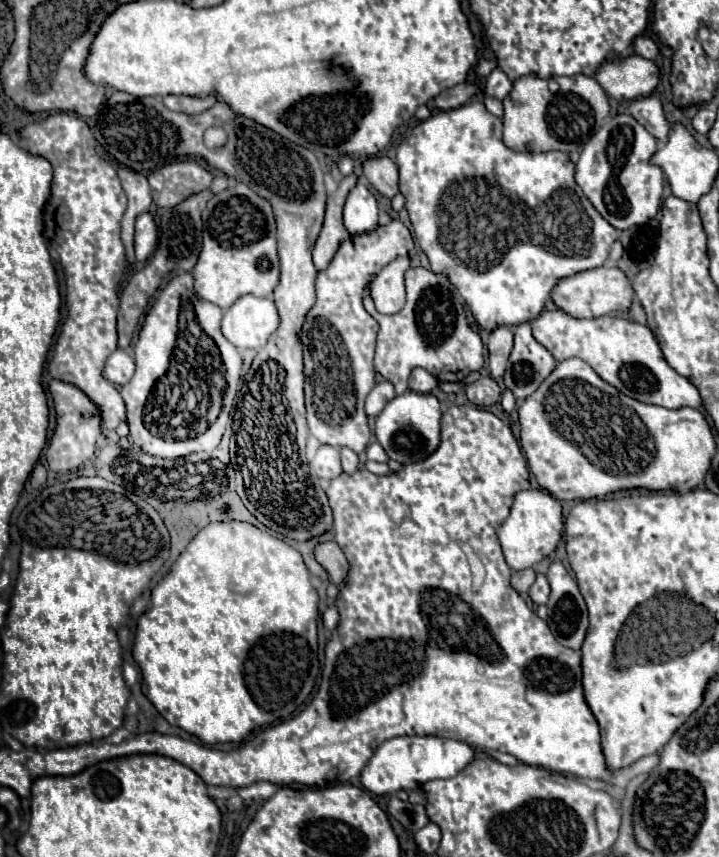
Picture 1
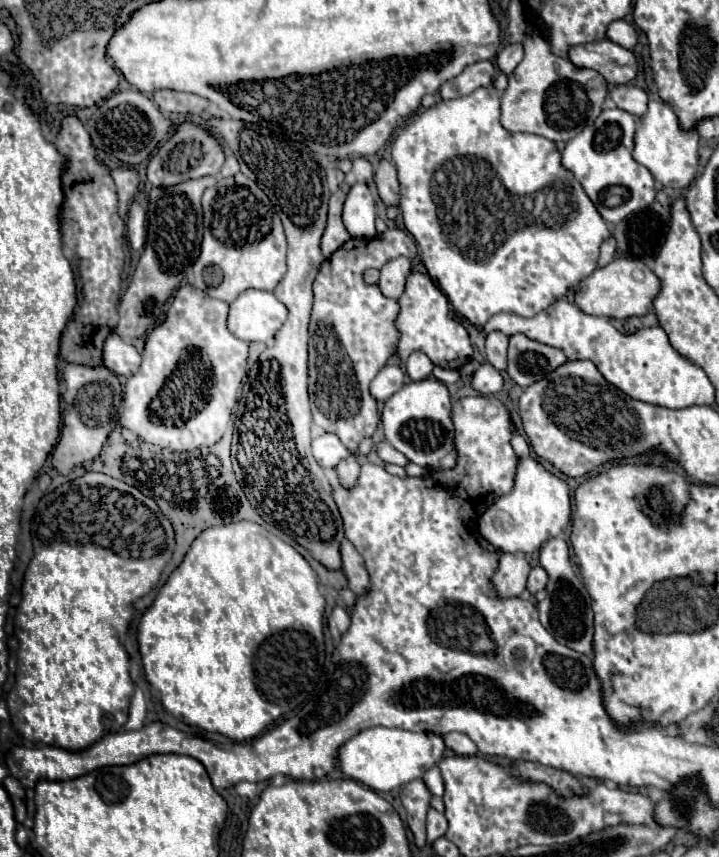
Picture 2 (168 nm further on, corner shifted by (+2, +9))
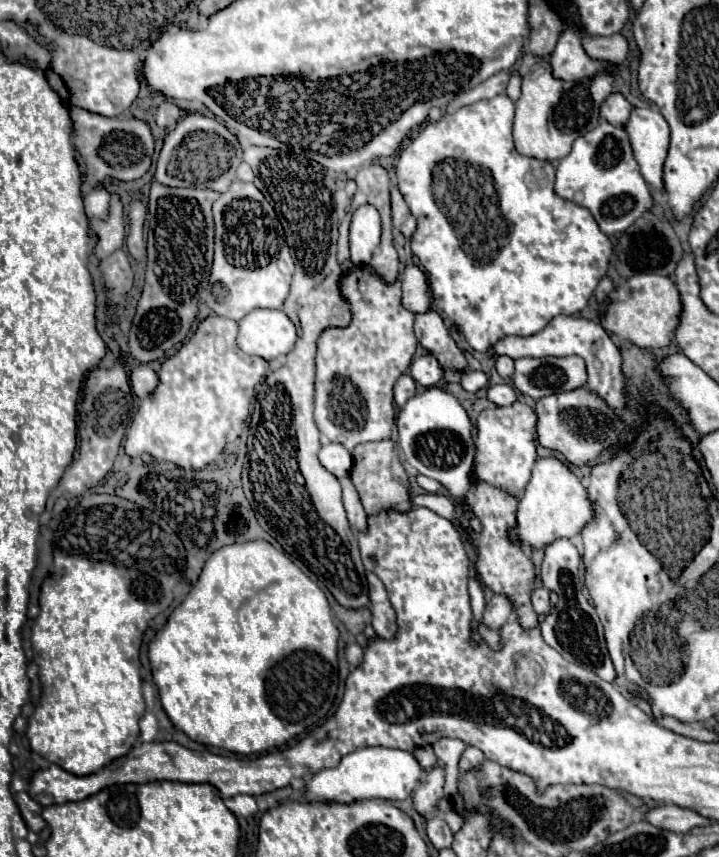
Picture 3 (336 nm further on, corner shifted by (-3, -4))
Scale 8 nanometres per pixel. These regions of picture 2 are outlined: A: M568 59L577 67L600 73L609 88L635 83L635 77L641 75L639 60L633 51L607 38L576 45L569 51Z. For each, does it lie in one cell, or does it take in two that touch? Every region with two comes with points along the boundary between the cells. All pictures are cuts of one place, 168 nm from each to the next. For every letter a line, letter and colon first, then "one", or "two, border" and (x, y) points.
A: one

